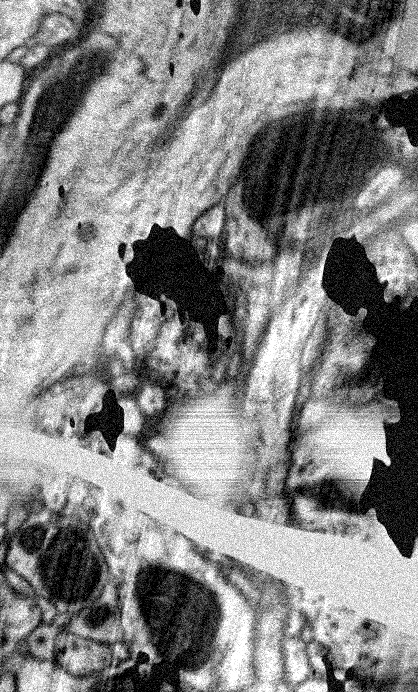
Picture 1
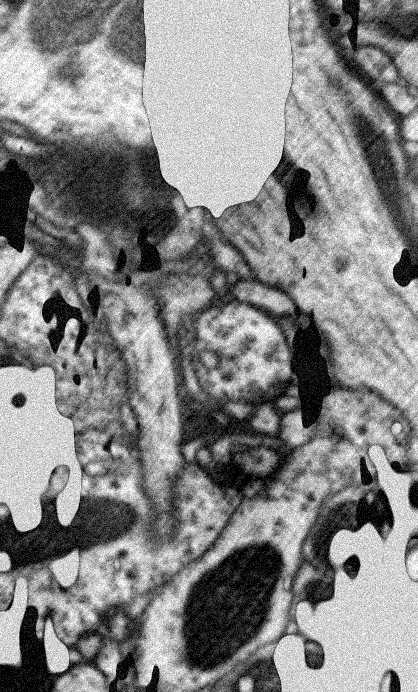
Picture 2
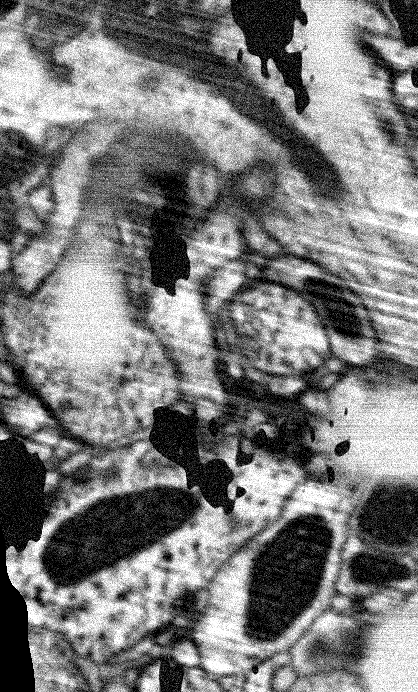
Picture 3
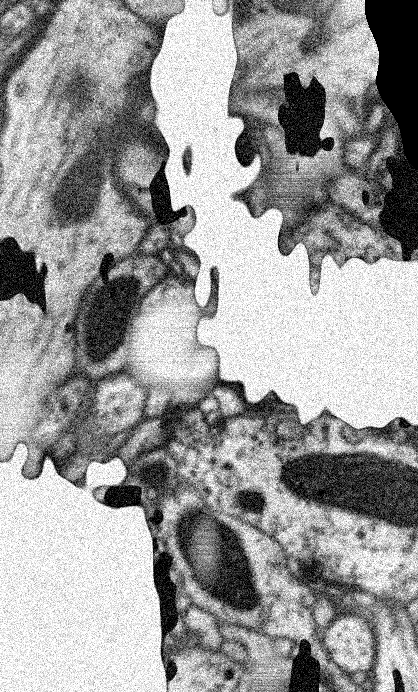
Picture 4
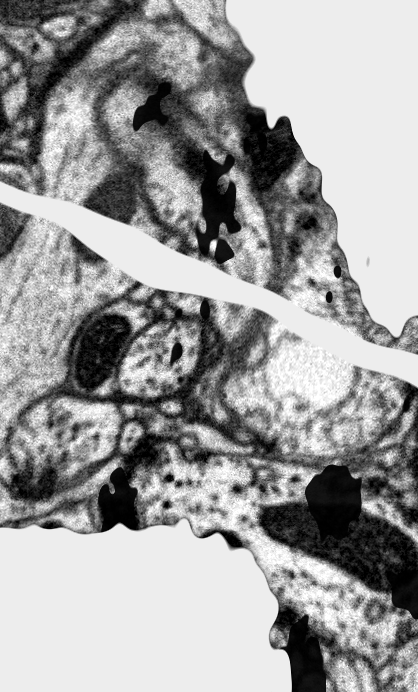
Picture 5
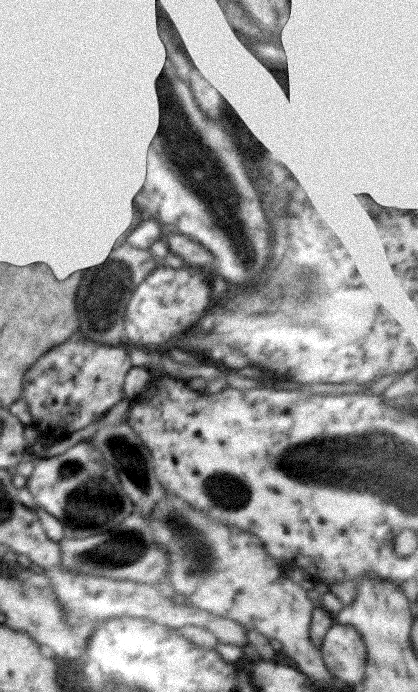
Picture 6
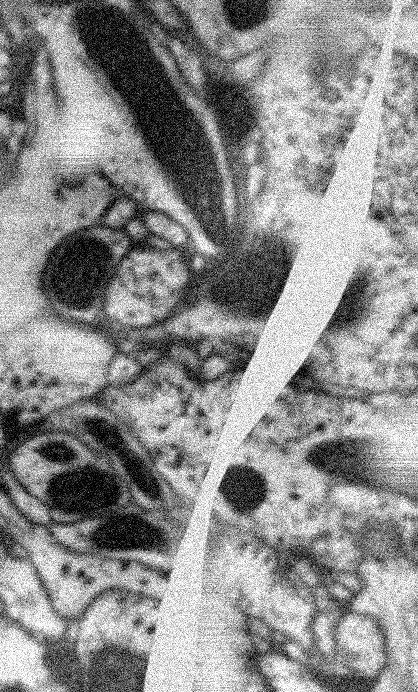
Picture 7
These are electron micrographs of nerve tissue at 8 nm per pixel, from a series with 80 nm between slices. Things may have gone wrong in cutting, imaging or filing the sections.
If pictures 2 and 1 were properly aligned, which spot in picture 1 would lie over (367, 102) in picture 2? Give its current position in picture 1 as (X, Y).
(61, 67)

